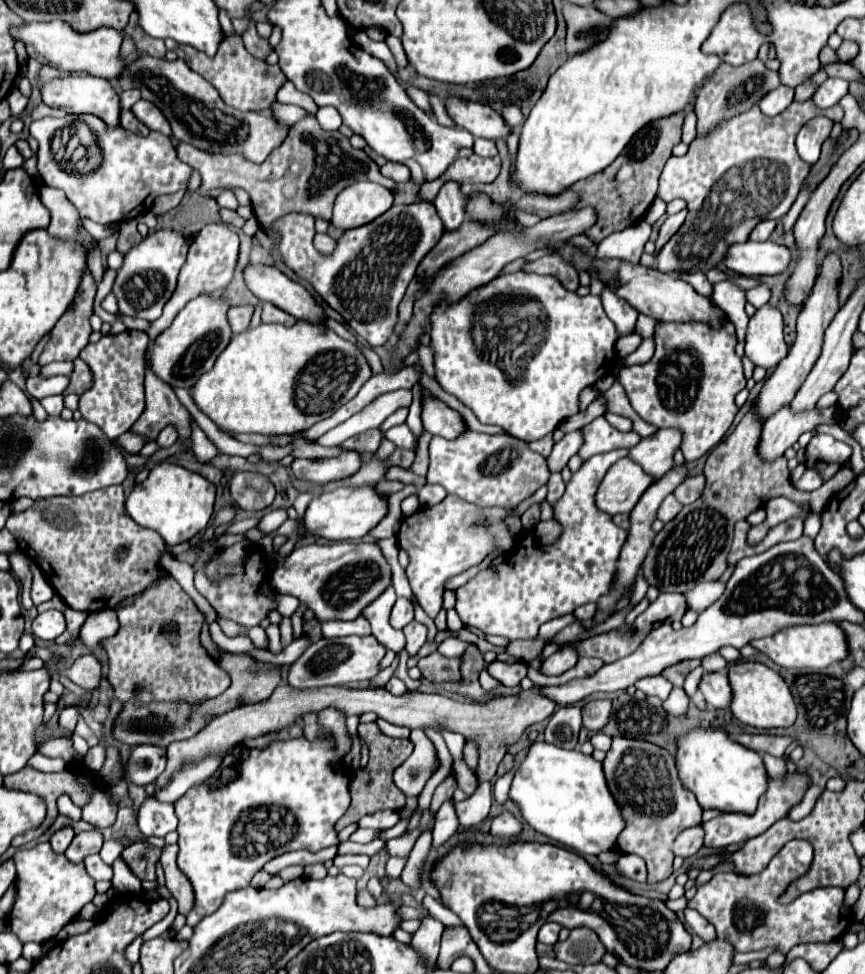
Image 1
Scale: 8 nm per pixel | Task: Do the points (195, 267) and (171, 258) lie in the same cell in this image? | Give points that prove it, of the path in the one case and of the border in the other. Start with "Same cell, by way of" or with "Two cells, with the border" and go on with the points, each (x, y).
Two cells, with the border (152, 322), (160, 318), (164, 305), (170, 300), (170, 297), (172, 297), (176, 290), (178, 275), (187, 261), (190, 241)

